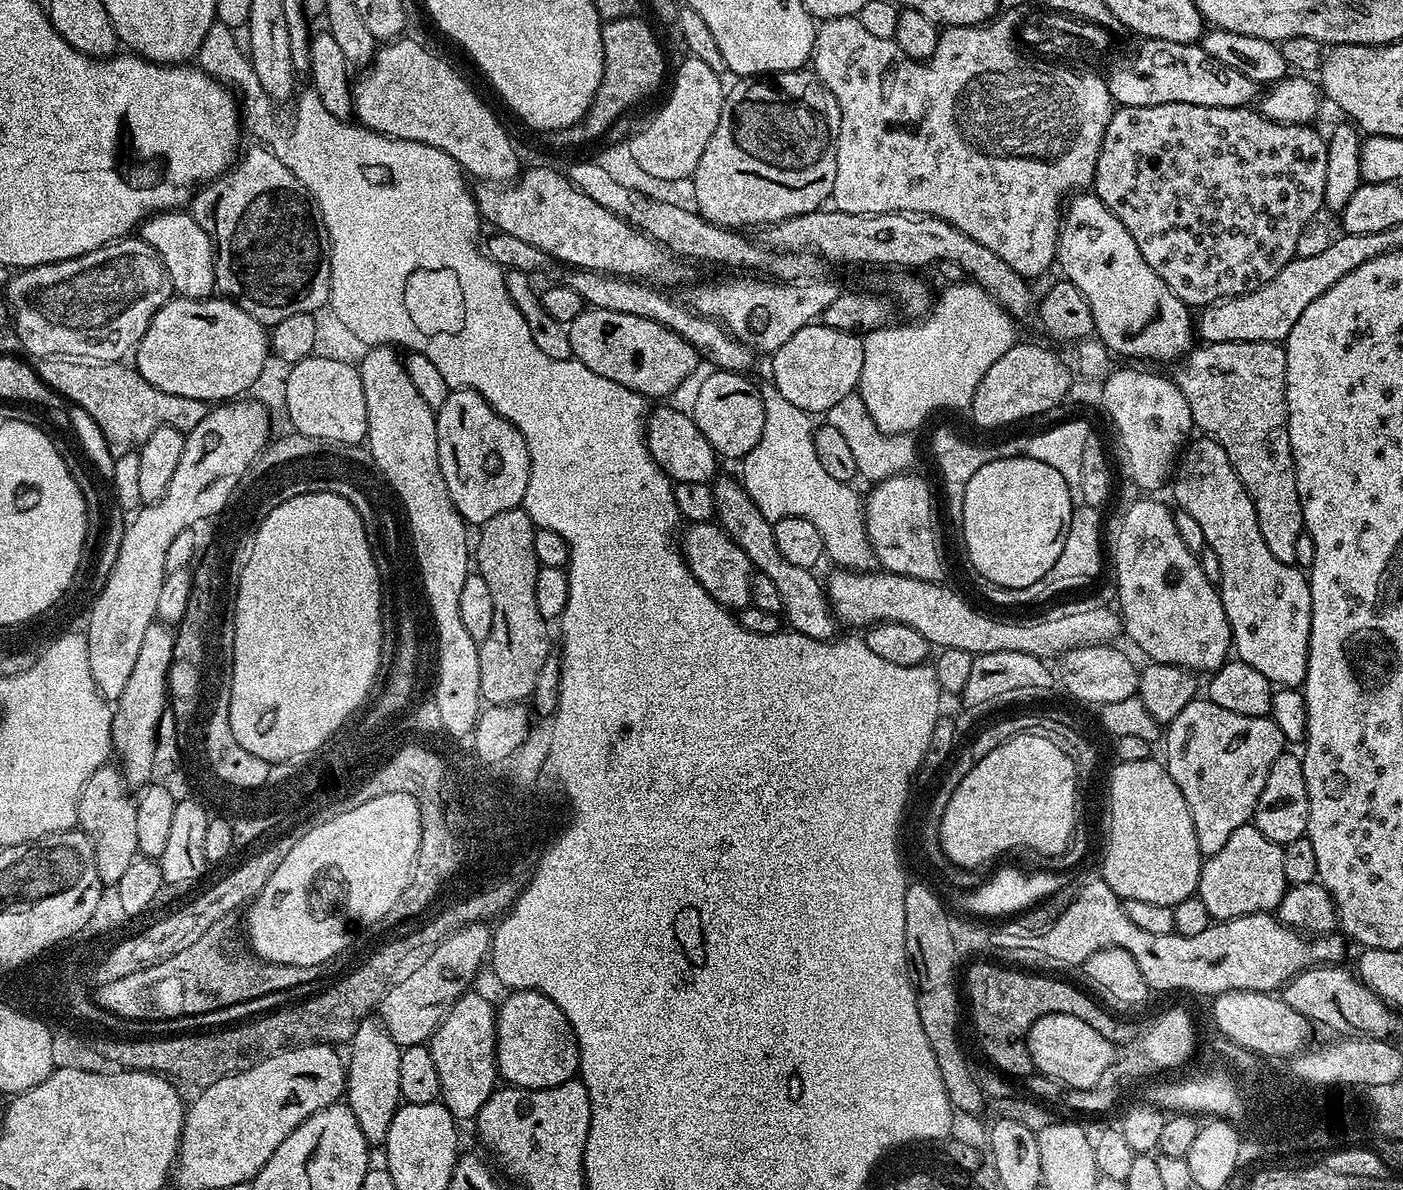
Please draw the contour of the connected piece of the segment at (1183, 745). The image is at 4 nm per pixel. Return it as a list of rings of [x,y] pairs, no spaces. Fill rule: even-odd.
[[[1207,698],[1189,702],[1167,725],[1166,736],[1167,732],[1168,773],[1186,798],[1201,857],[1213,856],[1226,846],[1234,830],[1253,819],[1266,774],[1285,751],[1286,739],[1268,716],[1234,714],[1234,710],[1222,710]]]

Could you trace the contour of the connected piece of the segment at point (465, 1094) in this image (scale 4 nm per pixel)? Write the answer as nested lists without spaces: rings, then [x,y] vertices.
[[[475,990],[447,1005],[441,1022],[427,1041],[426,1047],[434,1062],[440,1083],[439,1099],[457,1121],[471,1121],[486,1098],[497,1087],[498,1073],[494,1055],[496,1008]]]

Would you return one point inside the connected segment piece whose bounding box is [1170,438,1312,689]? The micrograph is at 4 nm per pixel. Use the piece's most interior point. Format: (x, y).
(1268, 603)

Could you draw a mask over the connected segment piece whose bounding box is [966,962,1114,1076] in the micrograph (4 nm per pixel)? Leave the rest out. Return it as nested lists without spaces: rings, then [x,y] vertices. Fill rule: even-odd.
[[[976,962],[976,972],[972,974],[972,985],[966,988],[966,995],[972,999],[972,1020],[976,1024],[981,1024],[976,1030],[976,1036],[980,1039],[980,1044],[984,1047],[984,1052],[1005,1072],[1008,1076],[1020,1076],[1026,1068],[1026,1050],[1023,1045],[1016,1043],[1016,1038],[1027,1037],[1030,1026],[1038,1018],[1046,1014],[1070,1014],[1074,1018],[1082,1018],[1086,1026],[1094,1026],[1098,1034],[1107,1035],[1108,1028],[1114,1020],[1110,1013],[1100,1004],[1095,1004],[1086,993],[1080,988],[1075,988],[1072,984],[1067,984],[1064,980],[1059,980],[1056,974],[1041,974],[1036,970],[1021,970],[1016,966],[1005,966],[1003,963],[986,964],[986,962]]]

